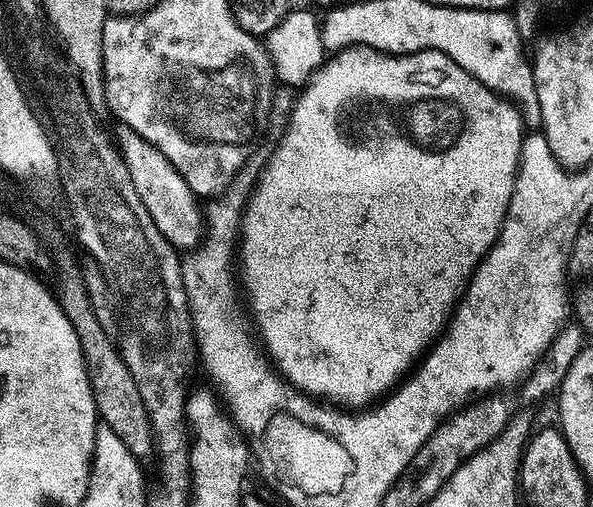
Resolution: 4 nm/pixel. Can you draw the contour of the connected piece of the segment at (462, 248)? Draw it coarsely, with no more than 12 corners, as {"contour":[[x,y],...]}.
{"contour":[[350,45],[244,205],[267,360],[360,411],[445,332],[526,126]]}

